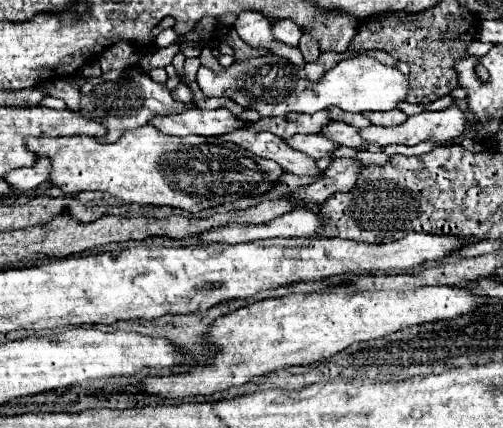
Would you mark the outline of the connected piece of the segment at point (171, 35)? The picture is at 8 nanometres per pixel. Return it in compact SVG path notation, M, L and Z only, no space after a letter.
M167 28L165 32L161 32L155 40L153 40L153 46L157 48L157 46L169 46L169 44L173 44L173 42L177 42L179 40L179 36L177 36L177 32L173 30L173 28Z

